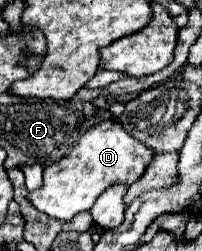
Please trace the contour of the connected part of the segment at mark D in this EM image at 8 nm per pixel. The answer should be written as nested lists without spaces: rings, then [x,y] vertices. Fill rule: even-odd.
[[[101,120],[93,124],[77,142],[77,146],[59,162],[45,166],[43,170],[43,186],[27,194],[27,200],[43,214],[69,222],[75,214],[91,210],[93,202],[99,198],[103,190],[107,190],[115,182],[133,184],[143,176],[147,164],[153,160],[155,152],[151,148],[143,148],[133,136],[123,132],[113,120]]]

